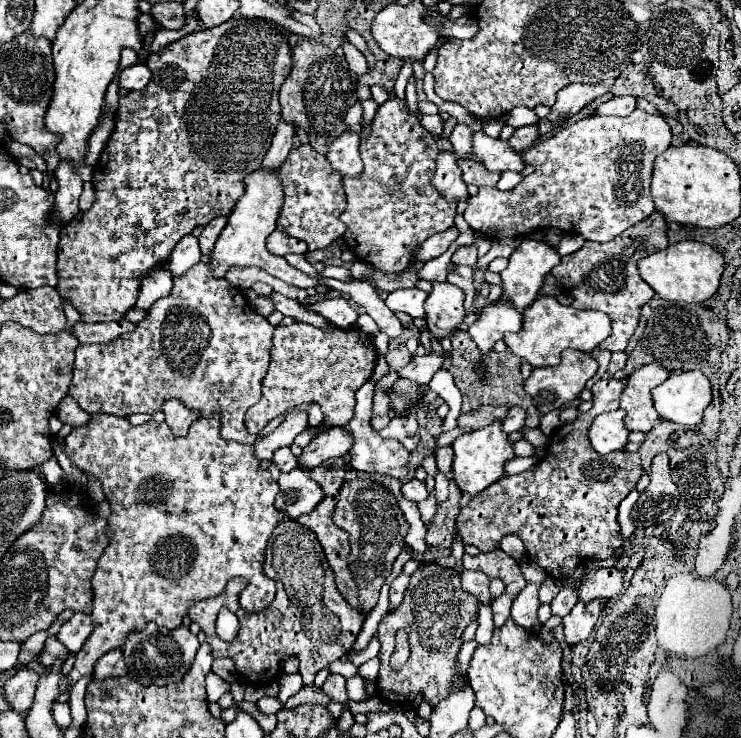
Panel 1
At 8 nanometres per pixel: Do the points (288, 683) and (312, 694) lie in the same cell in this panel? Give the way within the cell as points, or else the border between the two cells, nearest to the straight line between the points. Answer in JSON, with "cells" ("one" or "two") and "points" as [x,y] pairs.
{"cells":"two","points":[[287,702],[292,696],[297,695],[297,693],[299,693],[299,691],[301,691],[301,689],[304,686]]}

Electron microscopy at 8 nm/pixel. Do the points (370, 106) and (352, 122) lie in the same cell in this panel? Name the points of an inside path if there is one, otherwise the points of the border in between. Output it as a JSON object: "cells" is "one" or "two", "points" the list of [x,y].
{"cells":"two","points":[[360,101],[364,112],[362,118],[362,127]]}

